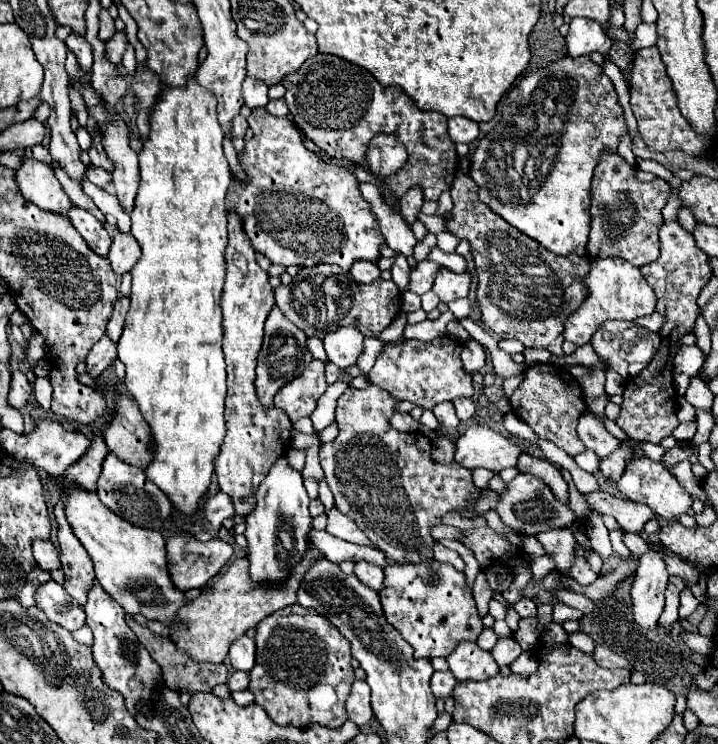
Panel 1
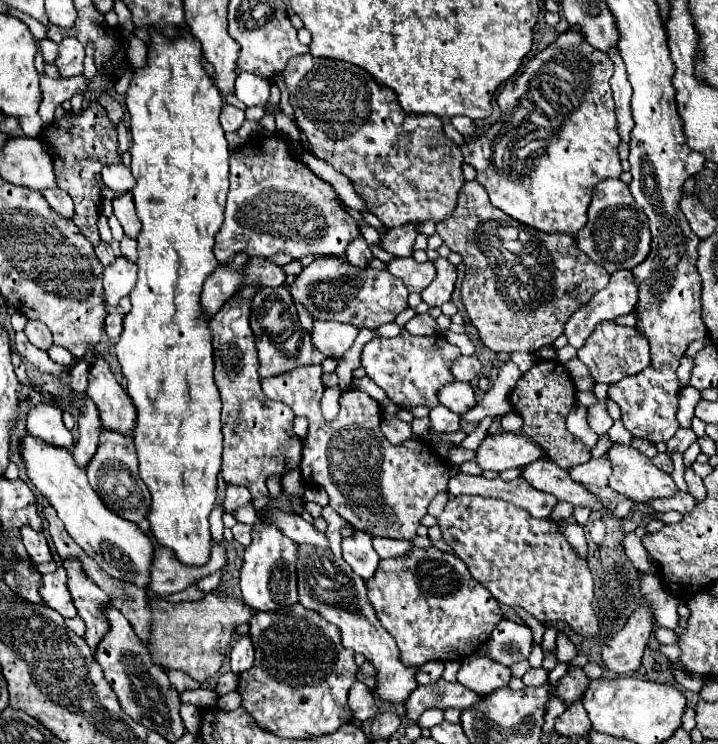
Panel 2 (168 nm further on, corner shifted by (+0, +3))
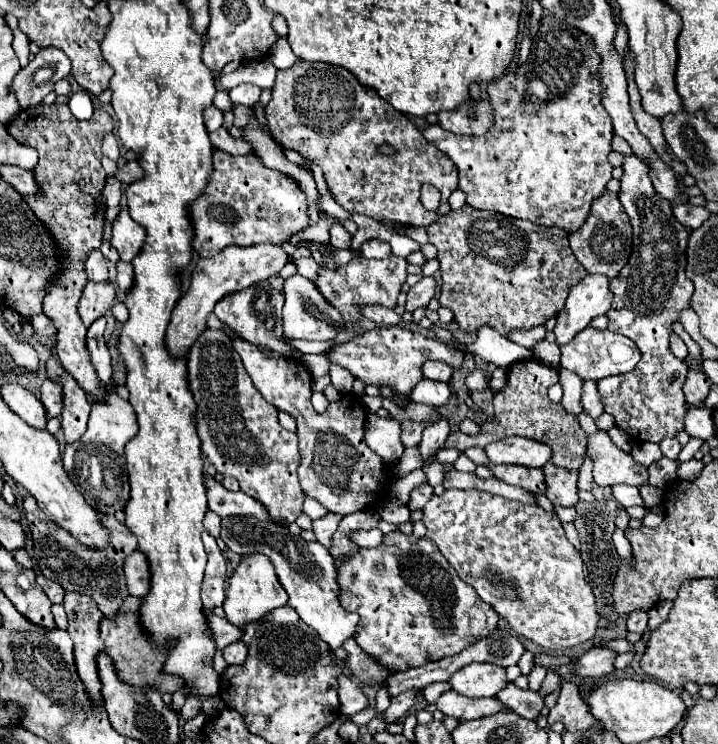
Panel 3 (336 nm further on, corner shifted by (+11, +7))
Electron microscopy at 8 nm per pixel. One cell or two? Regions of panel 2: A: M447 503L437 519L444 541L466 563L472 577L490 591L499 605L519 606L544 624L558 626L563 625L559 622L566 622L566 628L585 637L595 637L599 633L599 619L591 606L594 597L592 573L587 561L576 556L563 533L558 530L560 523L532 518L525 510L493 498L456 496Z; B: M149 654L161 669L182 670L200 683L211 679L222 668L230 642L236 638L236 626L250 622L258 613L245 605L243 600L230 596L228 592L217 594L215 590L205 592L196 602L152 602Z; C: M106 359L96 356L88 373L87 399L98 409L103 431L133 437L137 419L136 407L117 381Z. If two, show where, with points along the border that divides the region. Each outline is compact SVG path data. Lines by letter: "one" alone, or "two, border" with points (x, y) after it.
A: one
B: one
C: one

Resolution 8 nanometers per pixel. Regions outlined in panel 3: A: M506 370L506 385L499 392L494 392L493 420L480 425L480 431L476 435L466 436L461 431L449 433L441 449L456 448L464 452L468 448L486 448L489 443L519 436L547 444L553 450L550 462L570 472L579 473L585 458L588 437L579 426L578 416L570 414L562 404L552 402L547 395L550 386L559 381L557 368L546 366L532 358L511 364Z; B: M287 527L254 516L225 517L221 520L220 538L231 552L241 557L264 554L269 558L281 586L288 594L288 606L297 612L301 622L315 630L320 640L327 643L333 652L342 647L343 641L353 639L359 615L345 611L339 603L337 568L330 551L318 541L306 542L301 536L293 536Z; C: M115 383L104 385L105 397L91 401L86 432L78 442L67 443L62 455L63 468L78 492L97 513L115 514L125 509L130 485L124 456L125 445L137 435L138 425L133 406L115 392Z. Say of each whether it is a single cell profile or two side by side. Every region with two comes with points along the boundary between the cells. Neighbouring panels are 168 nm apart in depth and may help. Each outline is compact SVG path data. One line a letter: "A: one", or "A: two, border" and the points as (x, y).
A: one
B: one
C: one

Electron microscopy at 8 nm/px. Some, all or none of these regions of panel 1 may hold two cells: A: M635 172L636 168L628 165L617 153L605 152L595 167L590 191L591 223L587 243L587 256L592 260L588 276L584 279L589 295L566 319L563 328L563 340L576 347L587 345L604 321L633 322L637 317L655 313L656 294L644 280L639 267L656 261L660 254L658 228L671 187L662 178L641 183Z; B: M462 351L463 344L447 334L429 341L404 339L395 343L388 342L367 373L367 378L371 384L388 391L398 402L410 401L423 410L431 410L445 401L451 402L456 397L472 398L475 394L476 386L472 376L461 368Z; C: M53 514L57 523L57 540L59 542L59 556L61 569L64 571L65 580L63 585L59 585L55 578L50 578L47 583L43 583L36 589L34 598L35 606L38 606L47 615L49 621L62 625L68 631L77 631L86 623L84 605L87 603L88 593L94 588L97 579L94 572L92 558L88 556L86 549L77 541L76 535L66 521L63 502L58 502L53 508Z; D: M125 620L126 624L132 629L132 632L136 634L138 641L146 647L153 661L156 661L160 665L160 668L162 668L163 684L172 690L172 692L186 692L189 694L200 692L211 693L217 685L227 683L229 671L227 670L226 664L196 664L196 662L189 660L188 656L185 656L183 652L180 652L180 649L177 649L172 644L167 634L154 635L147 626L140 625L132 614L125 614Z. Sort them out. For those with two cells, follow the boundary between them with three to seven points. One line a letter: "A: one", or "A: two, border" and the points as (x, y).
A: two, border (592, 259), (615, 256), (638, 267)
B: one
C: two, border (63, 585), (63, 589), (83, 608)
D: one

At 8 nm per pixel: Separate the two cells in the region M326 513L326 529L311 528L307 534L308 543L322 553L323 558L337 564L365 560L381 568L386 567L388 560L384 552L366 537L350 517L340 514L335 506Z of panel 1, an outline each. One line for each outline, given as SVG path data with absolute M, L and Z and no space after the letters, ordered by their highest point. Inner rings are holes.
M333 506L333 509L327 511L327 524L325 531L334 537L348 541L355 545L365 545L377 548L373 541L370 541L366 534L354 524L350 517L340 514L340 510Z
M311 528L308 530L307 541L309 544L322 553L323 558L333 563L371 561L373 564L386 567L388 562L384 552L379 548L368 547L365 545L355 545L334 537L325 530Z

